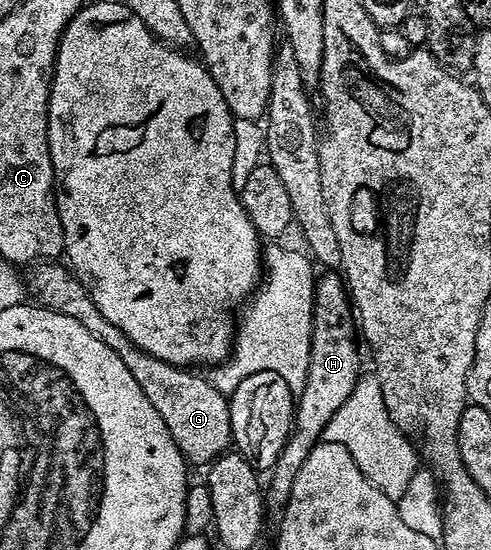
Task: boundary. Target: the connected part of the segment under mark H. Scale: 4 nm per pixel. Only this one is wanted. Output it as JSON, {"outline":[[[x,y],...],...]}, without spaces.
{"outline":[[[327,272],[318,277],[313,298],[312,346],[306,384],[298,395],[295,404],[294,429],[273,469],[270,469],[263,495],[267,524],[270,529],[281,527],[286,502],[290,498],[295,476],[311,450],[320,443],[323,432],[339,408],[345,404],[361,375],[359,352],[355,346],[355,324],[351,316],[351,300],[344,279],[335,272]]]}

